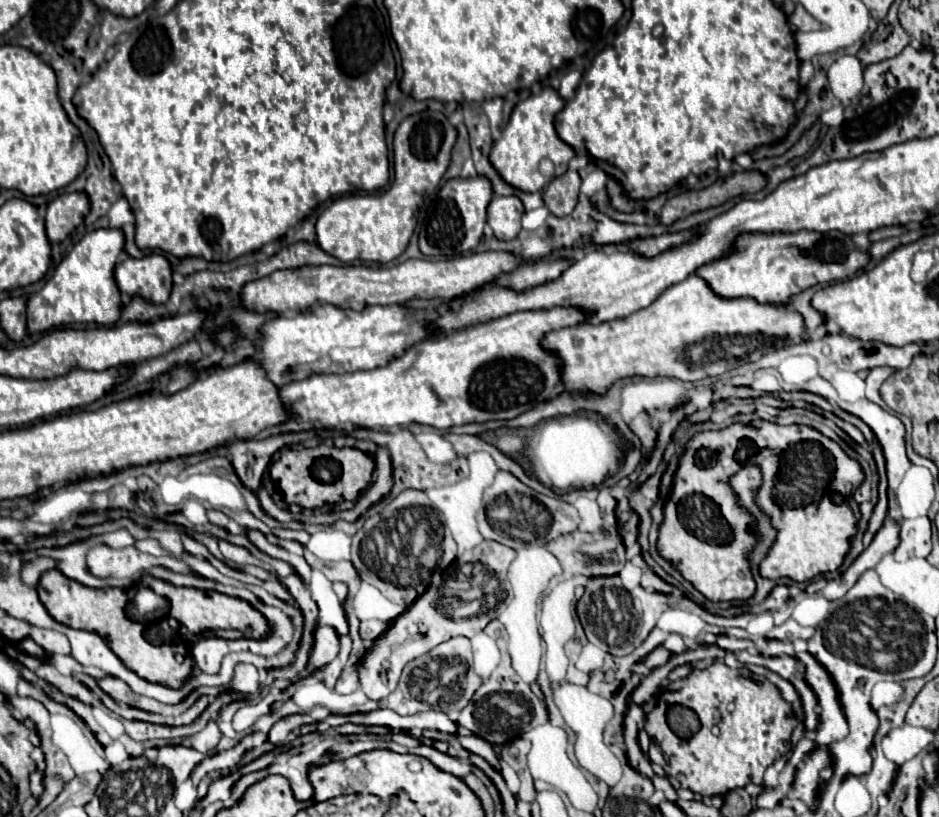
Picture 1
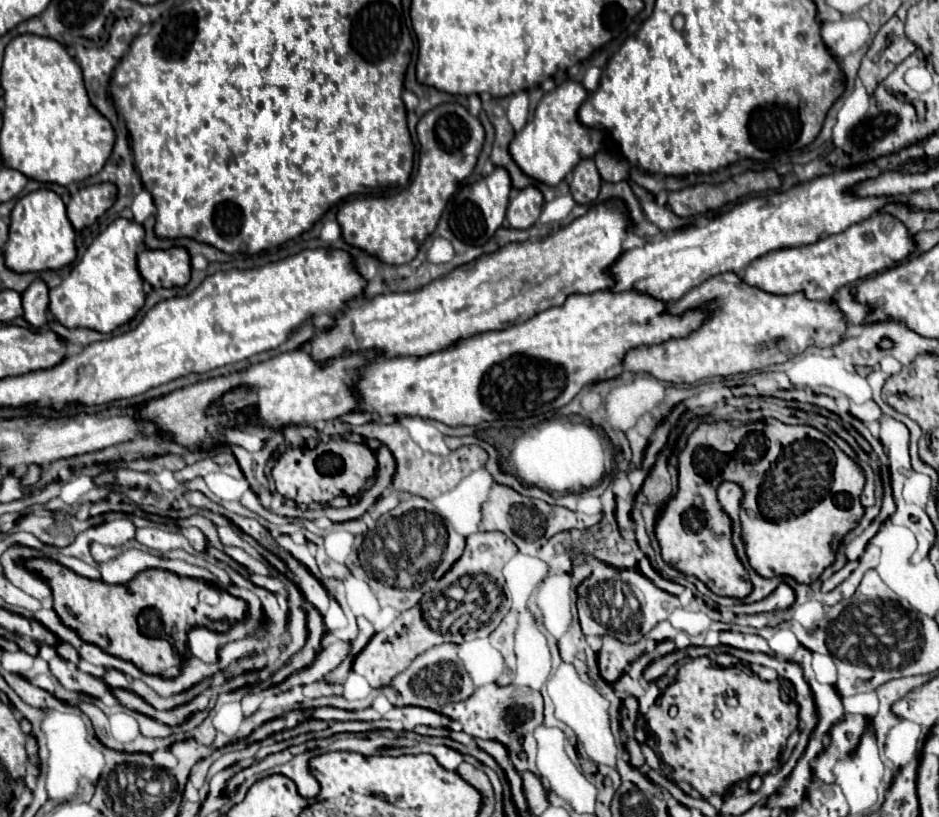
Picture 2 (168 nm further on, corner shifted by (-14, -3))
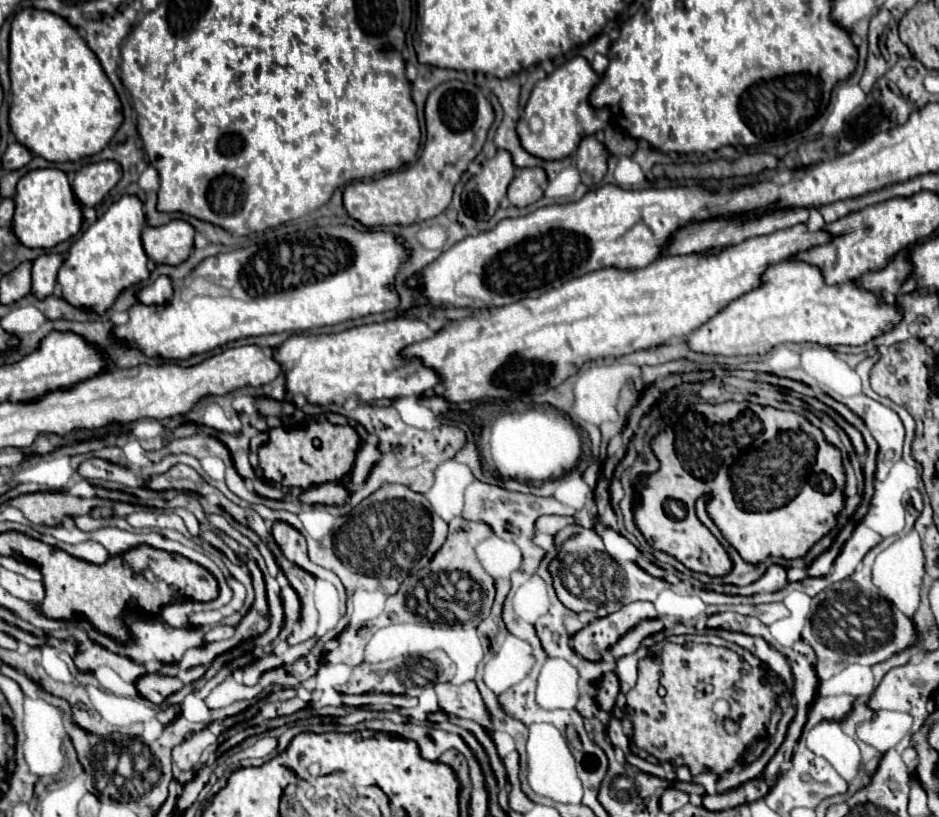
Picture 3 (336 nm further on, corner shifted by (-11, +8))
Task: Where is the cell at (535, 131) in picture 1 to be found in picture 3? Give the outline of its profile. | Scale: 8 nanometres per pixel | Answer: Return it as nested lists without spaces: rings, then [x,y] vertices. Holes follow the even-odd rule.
[[[581,56],[565,62],[553,74],[539,80],[529,96],[523,118],[517,122],[517,136],[521,140],[521,146],[529,154],[533,154],[541,160],[563,160],[563,158],[575,154],[575,150],[583,138],[605,130],[609,124],[611,112],[607,108],[595,110],[587,100],[589,92],[593,90],[593,86],[597,82],[599,82],[599,76],[593,72],[589,62]],[[533,118],[541,120],[539,132],[531,130]]]

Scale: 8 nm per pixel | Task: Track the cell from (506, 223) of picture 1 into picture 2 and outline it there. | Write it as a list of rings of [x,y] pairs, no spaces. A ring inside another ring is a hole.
[[[526,187],[518,191],[508,205],[508,221],[514,229],[528,229],[538,221],[538,215],[544,207],[544,197],[540,189]]]

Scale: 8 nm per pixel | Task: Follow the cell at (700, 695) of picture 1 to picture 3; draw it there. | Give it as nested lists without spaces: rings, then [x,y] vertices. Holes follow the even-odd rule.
[[[674,643],[666,644],[657,658],[643,658],[639,662],[639,680],[637,686],[627,692],[627,712],[633,722],[633,742],[635,746],[647,750],[651,756],[655,756],[659,762],[669,762],[675,768],[677,766],[687,766],[693,776],[701,772],[713,772],[717,776],[731,772],[737,764],[741,764],[741,758],[747,758],[747,748],[767,736],[765,724],[771,718],[773,708],[777,708],[777,694],[771,690],[767,674],[761,668],[749,666],[743,658],[736,652],[711,644],[697,643],[678,645]],[[713,685],[713,692],[705,694],[701,698],[691,696],[689,692],[705,692],[705,686]],[[659,686],[667,690],[667,696],[661,698],[657,694]],[[725,698],[731,706],[729,716],[737,720],[739,732],[737,734],[727,734],[723,728],[723,718],[719,718],[713,712],[715,700]]]

